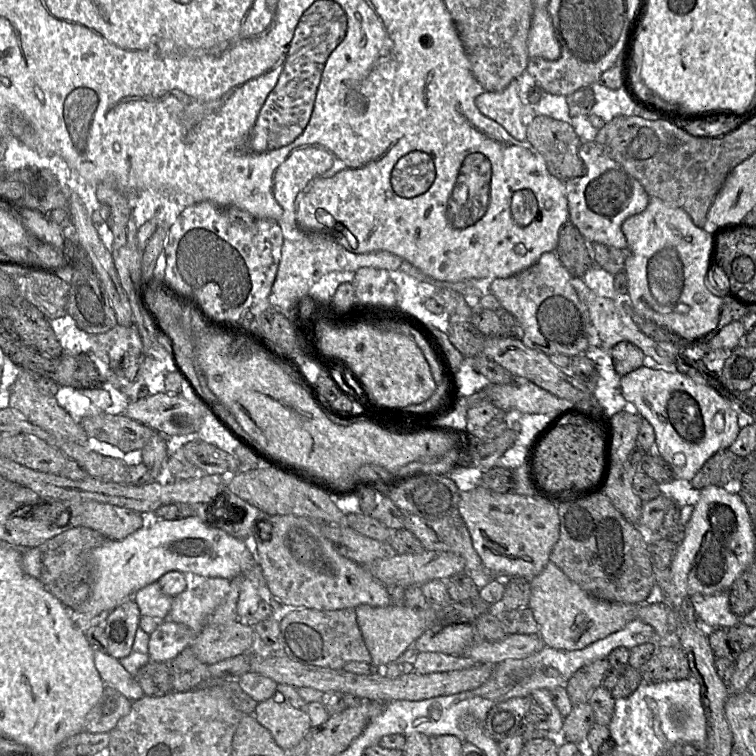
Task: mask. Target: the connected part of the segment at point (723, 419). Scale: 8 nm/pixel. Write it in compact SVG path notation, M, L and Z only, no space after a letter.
M641 366L621 376L620 386L626 401L634 404L641 418L653 427L658 453L671 465L674 479L691 481L711 456L728 449L739 434L738 414L742 412L739 406L722 397L714 388L697 383L686 374Z

